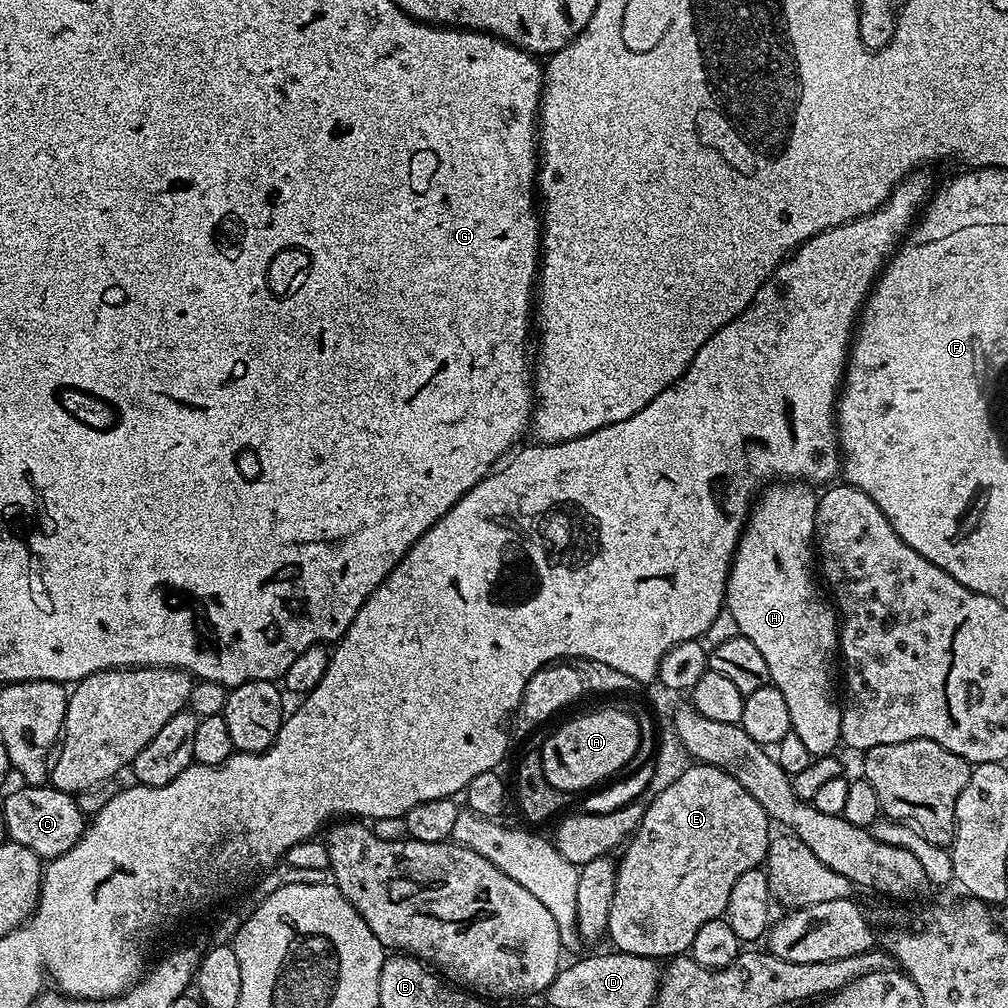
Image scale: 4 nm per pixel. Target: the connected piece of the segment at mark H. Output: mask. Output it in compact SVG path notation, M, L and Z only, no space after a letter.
M807 482L769 483L748 513L748 523L740 534L736 553L732 555L732 565L724 591L726 611L734 614L734 622L740 635L754 642L754 646L758 646L762 658L766 658L768 678L772 687L782 690L782 698L786 698L786 706L790 709L791 732L802 738L802 746L806 746L806 750L810 750L814 758L831 756L837 751L836 744L841 743L842 707L838 699L837 685L836 688L832 685L832 671L835 668L837 671L838 668L840 646L838 613L826 599L818 583L817 569L814 567L817 499L813 485Z

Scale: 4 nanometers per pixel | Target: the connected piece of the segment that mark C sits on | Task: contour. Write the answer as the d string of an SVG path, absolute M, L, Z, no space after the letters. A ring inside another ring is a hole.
M19 786L4 800L2 814L6 818L8 840L34 850L47 862L66 854L83 834L86 816L76 805L77 797L51 786Z

